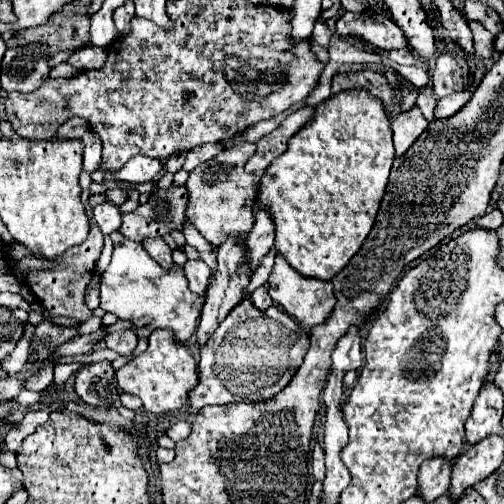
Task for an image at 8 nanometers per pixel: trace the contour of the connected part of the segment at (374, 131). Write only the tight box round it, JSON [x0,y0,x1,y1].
[256,90,392,280]

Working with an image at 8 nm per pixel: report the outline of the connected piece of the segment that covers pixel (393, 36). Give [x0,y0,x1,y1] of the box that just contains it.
[336,12,408,50]

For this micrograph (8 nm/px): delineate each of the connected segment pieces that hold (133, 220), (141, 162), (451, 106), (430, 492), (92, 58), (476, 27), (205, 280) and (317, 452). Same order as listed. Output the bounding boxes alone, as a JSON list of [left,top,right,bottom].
[[120,184,188,242],[114,156,162,184],[434,90,472,118],[416,458,452,502],[68,46,106,70],[470,22,494,58],[184,260,210,296],[312,444,326,482]]

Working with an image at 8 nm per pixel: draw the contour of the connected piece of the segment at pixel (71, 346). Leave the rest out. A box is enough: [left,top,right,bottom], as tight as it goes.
[54,326,106,358]

